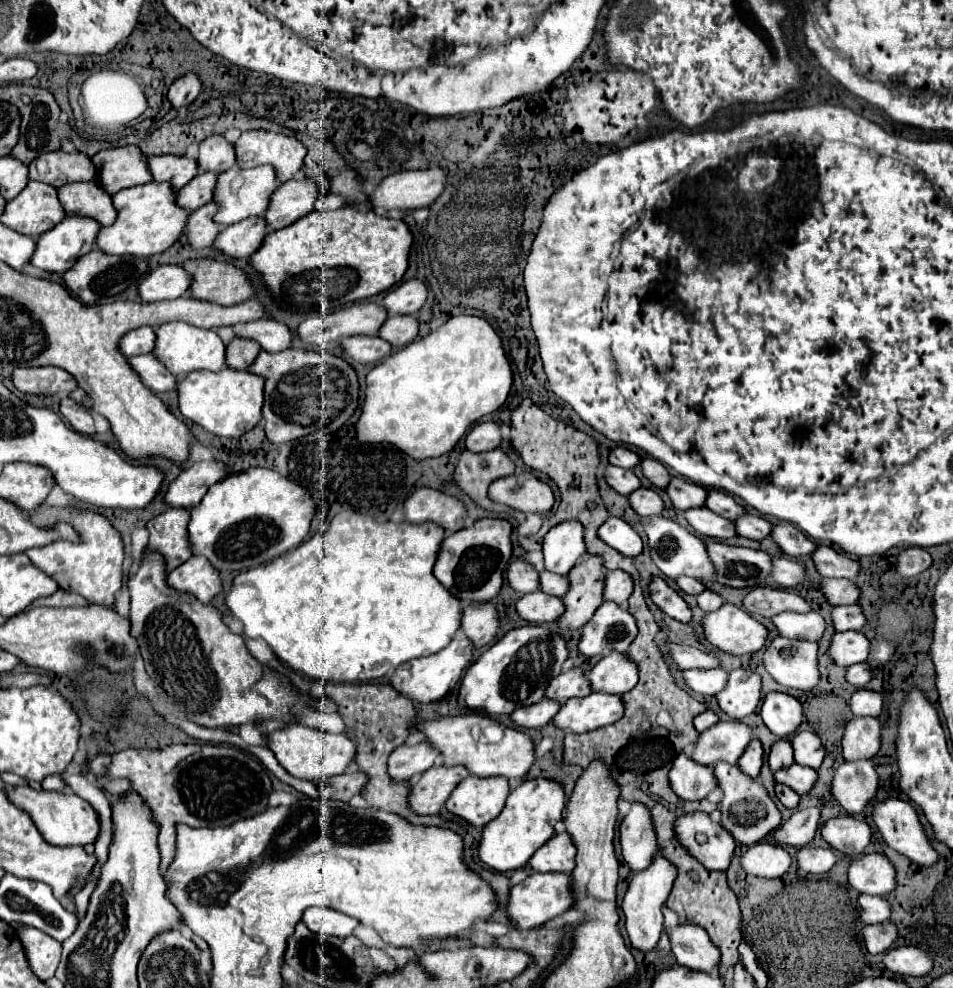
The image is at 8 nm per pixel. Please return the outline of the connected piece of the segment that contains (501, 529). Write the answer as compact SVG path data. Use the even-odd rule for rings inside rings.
M481 518L471 528L457 530L457 534L449 534L443 544L435 564L437 580L457 598L471 602L485 602L495 598L503 584L505 566L511 560L513 526L503 518Z

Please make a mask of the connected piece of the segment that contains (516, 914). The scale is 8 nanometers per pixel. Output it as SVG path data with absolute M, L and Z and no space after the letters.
M531 874L523 882L515 884L511 888L511 900L509 900L509 916L515 920L517 928L537 928L545 922L549 922L555 916L565 914L571 910L575 902L575 894L571 894L571 874Z

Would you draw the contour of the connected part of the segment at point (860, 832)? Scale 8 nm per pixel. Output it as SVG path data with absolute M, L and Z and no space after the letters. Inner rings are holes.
M839 816L831 818L821 828L823 840L843 852L843 854L863 854L865 848L871 844L871 828L867 822L855 816Z

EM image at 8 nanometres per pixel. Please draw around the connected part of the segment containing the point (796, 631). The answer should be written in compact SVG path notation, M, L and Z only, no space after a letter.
M815 610L807 614L781 612L773 616L773 624L777 626L779 634L785 638L799 638L799 640L811 640L811 642L819 642L819 638L827 628L825 618Z

